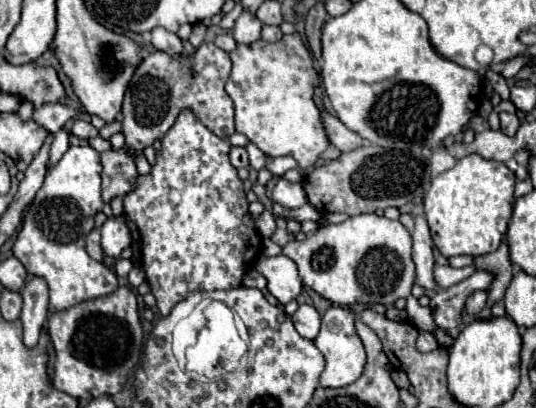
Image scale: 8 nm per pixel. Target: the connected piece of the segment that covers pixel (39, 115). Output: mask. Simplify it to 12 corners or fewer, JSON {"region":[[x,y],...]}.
{"region":[[44,104],[34,120],[48,132],[58,132],[70,118],[80,118],[82,108]]}

